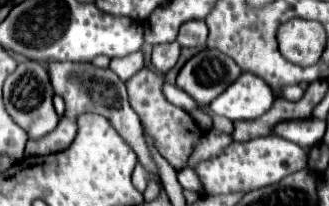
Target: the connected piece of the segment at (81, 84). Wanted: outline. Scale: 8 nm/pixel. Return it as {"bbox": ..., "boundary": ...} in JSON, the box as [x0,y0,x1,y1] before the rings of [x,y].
{"bbox":[49,62,157,174],"boundary":[[[51,62],[49,74],[51,74],[51,84],[53,84],[55,94],[63,96],[63,100],[65,100],[65,120],[73,122],[77,116],[81,116],[85,112],[103,114],[115,126],[115,130],[119,130],[119,134],[123,134],[123,138],[127,138],[127,142],[135,150],[139,162],[143,162],[143,166],[147,166],[147,170],[155,170],[155,174],[157,174],[157,168],[155,168],[155,164],[147,152],[147,146],[143,142],[143,136],[141,136],[141,120],[129,104],[127,88],[109,68],[101,70],[91,64],[73,64],[73,62],[55,64],[55,62]]]}

